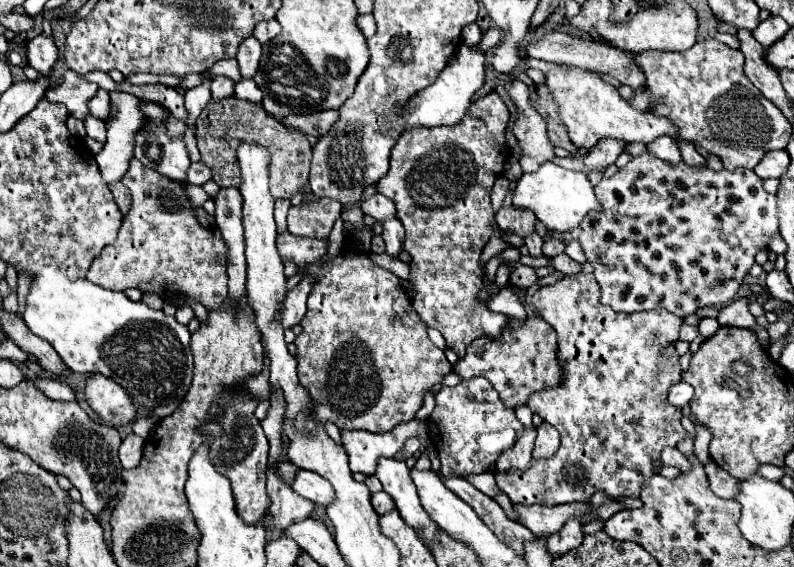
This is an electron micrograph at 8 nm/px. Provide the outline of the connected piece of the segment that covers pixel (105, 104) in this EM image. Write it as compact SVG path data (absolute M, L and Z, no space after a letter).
M98 90L96 96L88 102L88 110L92 116L100 118L100 120L106 120L108 116L108 110L110 110L110 96L106 90Z

